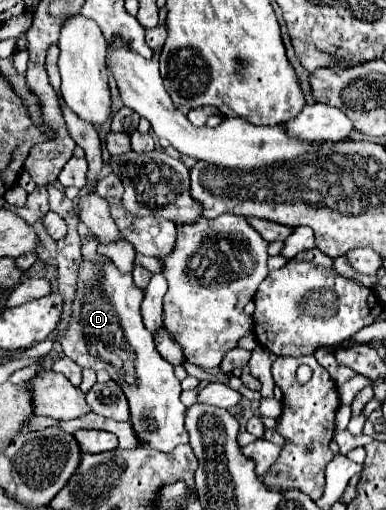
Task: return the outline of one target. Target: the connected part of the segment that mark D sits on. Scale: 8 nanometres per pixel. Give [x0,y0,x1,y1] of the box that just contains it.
[61,261,189,453]

